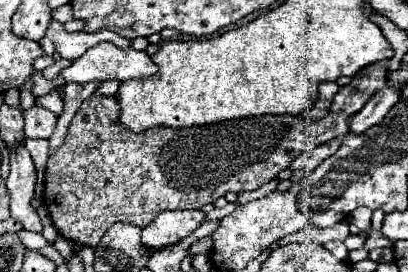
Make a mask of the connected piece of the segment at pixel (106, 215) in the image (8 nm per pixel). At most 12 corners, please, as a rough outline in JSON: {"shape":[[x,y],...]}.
{"shape":[[386,62],[328,116],[208,128],[118,122],[78,108],[50,152],[44,204],[94,248],[116,222],[200,210],[256,190],[344,136]]}

